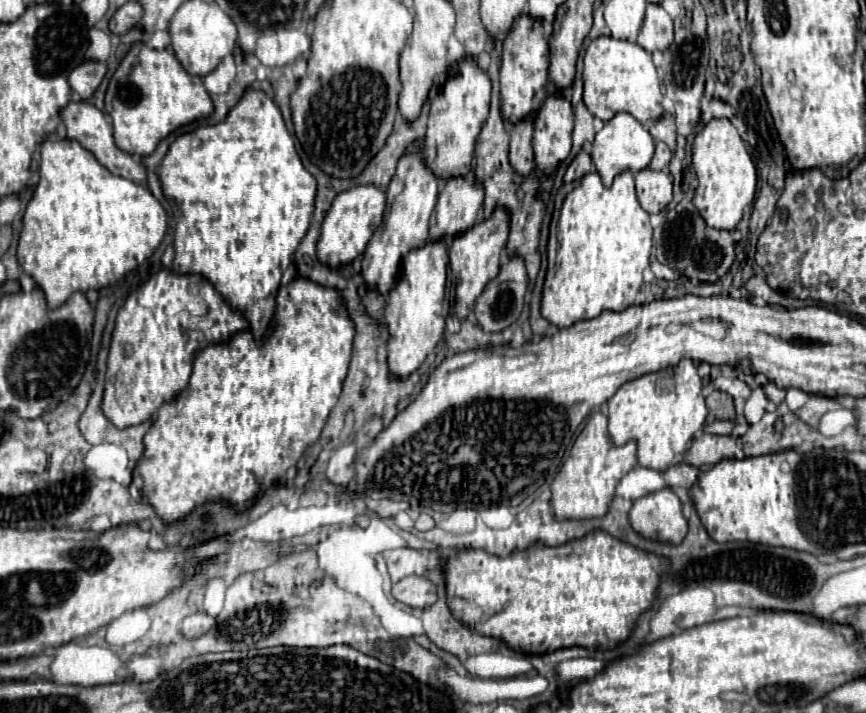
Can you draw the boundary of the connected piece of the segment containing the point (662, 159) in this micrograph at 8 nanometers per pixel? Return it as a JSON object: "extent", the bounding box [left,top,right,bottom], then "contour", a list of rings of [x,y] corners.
{"extent":[649,141,671,171],"contour":[[[657,141],[657,143],[655,143],[655,155],[653,155],[649,167],[651,167],[653,171],[661,171],[665,165],[669,165],[669,161],[671,161],[671,151],[669,151],[669,147],[667,147],[665,143]]]}

